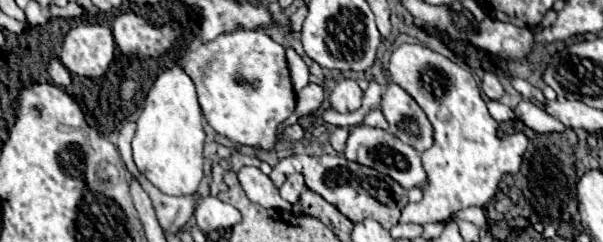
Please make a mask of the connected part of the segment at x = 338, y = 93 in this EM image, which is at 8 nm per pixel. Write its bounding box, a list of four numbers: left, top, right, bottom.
[330,80,362,112]

